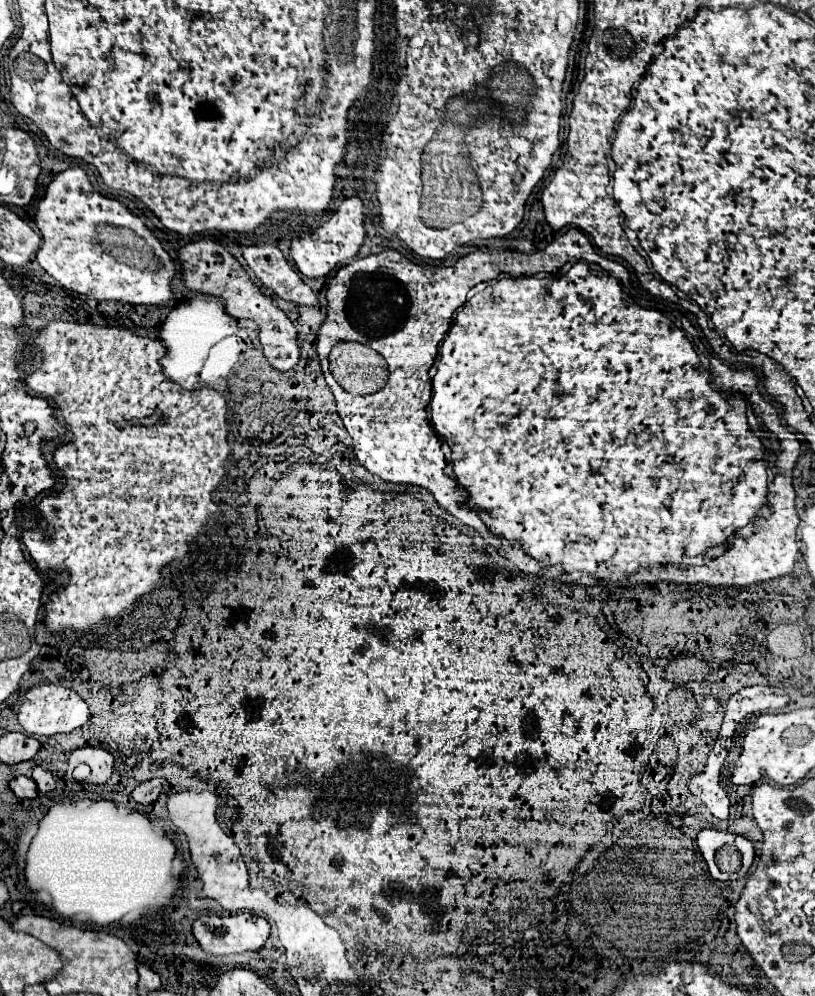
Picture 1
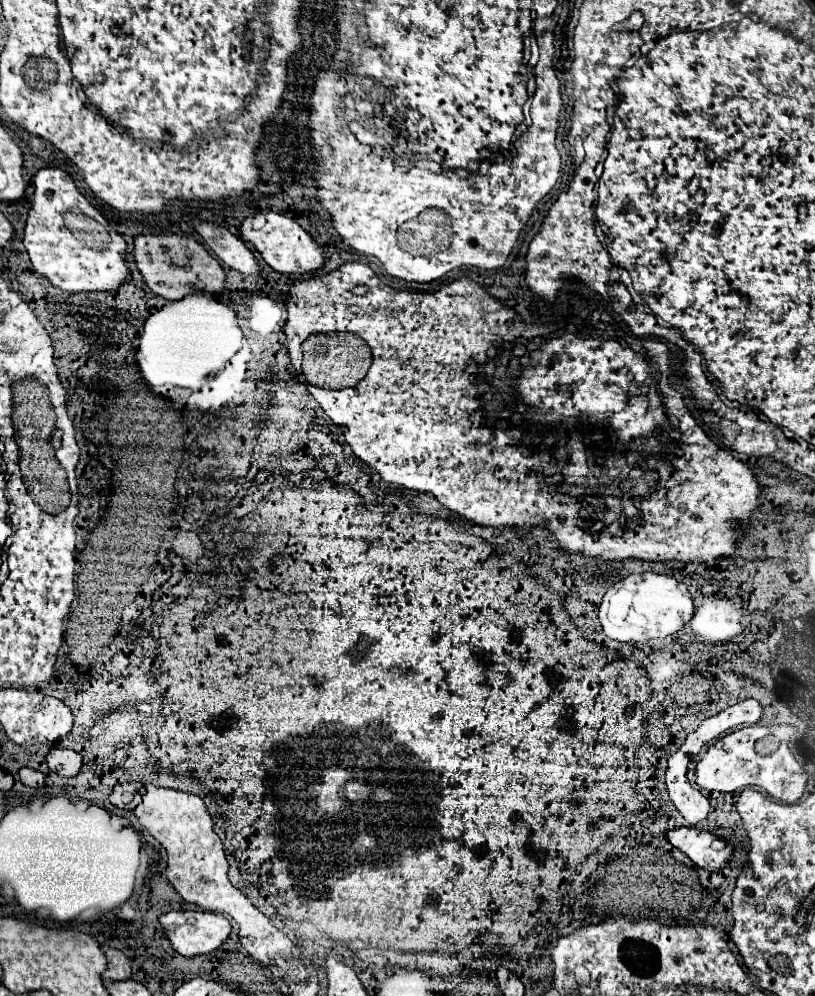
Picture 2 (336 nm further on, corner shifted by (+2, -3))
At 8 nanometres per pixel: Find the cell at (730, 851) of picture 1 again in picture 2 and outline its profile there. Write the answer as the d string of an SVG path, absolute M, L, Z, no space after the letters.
M677 828L665 832L667 842L689 856L699 868L705 870L721 870L729 856L733 854L733 846L725 840L713 836L711 832L703 832L697 828Z

